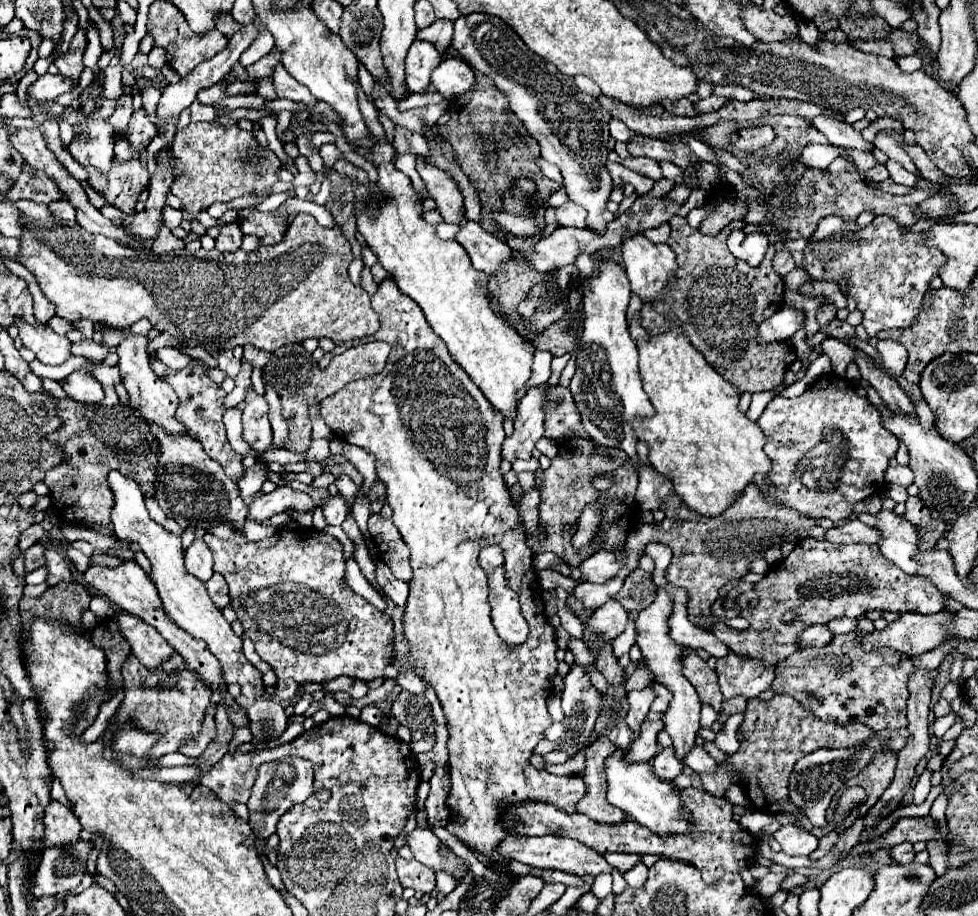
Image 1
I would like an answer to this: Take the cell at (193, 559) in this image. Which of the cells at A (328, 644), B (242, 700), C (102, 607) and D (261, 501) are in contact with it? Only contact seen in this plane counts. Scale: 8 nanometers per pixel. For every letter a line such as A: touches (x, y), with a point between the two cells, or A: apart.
A: touches (211, 553)
B: touches (189, 571)
C: apart
D: apart

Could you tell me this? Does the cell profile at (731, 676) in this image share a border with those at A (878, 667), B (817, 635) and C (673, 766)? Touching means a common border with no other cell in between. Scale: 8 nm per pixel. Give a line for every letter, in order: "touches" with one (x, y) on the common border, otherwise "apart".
A: touches (774, 675)
B: apart
C: apart

